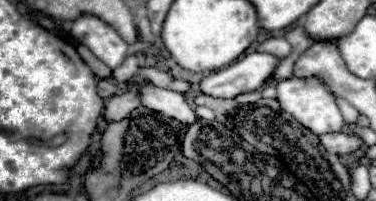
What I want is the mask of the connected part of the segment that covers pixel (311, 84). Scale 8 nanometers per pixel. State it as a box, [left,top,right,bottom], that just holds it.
[277,76,345,134]

